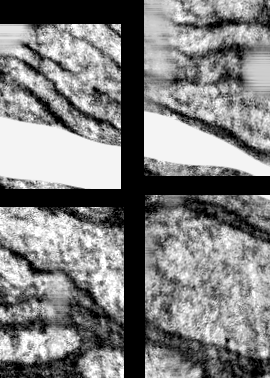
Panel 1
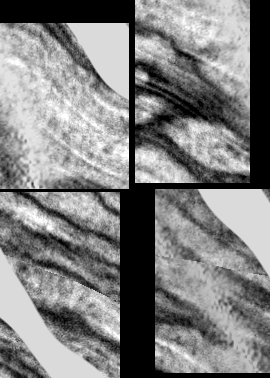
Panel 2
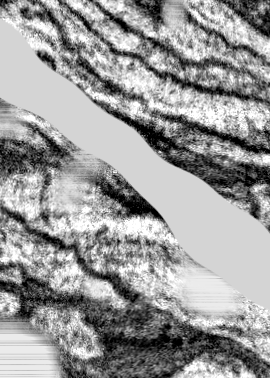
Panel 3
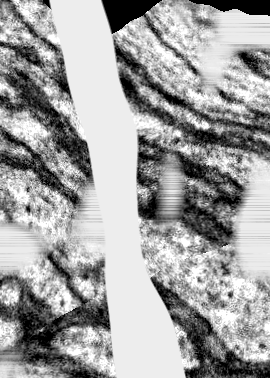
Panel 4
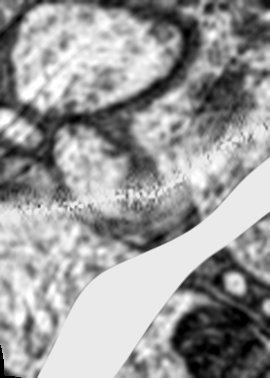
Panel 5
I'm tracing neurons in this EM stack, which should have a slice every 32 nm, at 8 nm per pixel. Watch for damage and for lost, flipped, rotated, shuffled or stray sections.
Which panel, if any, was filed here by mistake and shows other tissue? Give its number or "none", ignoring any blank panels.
5

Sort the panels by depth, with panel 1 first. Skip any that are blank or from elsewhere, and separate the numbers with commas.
1, 2, 4, 3

